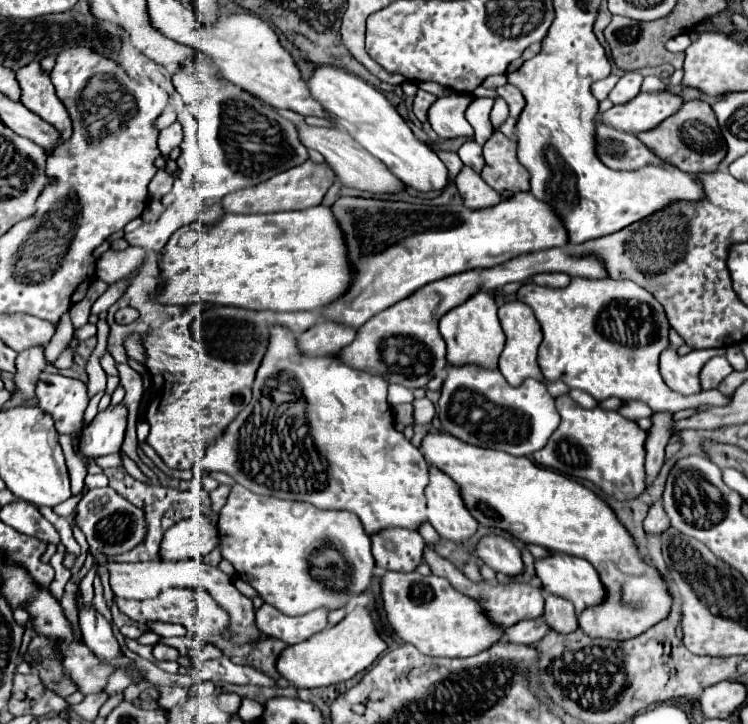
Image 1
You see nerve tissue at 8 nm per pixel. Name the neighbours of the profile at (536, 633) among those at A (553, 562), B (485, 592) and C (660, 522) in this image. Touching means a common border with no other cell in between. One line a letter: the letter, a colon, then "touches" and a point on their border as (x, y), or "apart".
A: apart
B: touches (521, 621)
C: apart

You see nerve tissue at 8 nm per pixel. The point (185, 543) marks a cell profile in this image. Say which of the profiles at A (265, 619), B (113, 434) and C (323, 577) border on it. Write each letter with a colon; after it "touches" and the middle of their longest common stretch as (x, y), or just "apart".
A: apart
B: apart
C: touches (219, 535)

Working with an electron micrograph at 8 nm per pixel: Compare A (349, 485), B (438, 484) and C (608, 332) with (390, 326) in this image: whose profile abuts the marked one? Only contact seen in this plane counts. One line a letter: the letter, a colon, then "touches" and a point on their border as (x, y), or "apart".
A: touches (362, 370)
B: apart
C: touches (588, 277)

